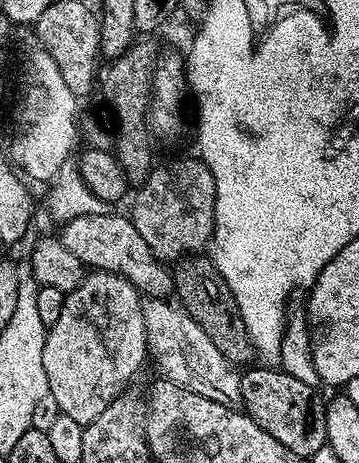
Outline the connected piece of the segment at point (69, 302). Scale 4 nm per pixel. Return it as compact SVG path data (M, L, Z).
M95 269L87 273L79 289L65 295L60 308L60 320L46 331L46 351L44 352L44 373L48 376L50 394L56 396L58 413L72 416L76 424L84 428L108 404L123 397L126 385L138 374L142 361L147 361L146 325L144 324L144 298L128 279L120 274Z

